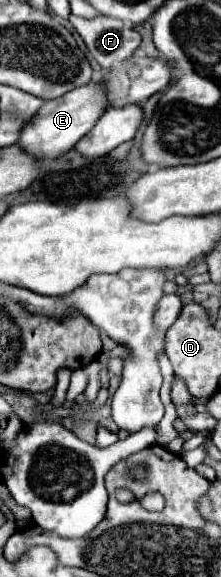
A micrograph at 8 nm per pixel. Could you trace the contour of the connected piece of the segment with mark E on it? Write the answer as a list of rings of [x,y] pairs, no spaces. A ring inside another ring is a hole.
[[[97,78],[97,80],[89,82],[87,86],[67,92],[65,96],[61,96],[57,100],[47,100],[39,112],[39,118],[35,118],[29,126],[25,126],[17,144],[21,148],[27,148],[33,156],[37,156],[41,160],[55,160],[55,158],[63,156],[65,152],[69,152],[93,128],[93,124],[97,124],[97,120],[109,108],[111,106],[107,100],[105,80]]]

